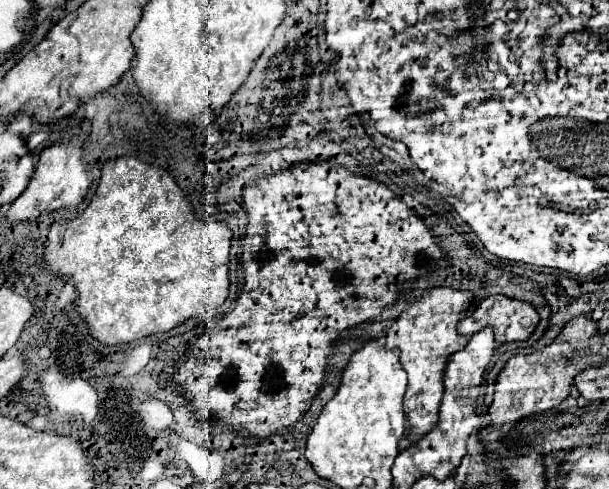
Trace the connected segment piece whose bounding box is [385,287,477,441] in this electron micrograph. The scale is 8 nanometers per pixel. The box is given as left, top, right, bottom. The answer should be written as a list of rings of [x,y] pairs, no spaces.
[[[431,287],[425,289],[421,299],[411,303],[391,325],[387,331],[387,347],[399,347],[401,365],[407,371],[407,391],[405,391],[405,415],[409,417],[407,435],[411,441],[417,441],[423,433],[431,431],[437,423],[439,401],[443,395],[443,369],[447,357],[457,349],[463,349],[469,341],[465,335],[457,333],[457,323],[471,315],[477,307],[477,297],[473,291],[457,291],[451,287]]]

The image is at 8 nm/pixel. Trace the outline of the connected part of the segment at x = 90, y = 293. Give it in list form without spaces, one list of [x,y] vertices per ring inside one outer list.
[[[133,155],[127,157],[117,157],[117,159],[109,159],[103,165],[103,177],[99,181],[97,193],[91,199],[89,207],[79,213],[77,217],[71,219],[59,219],[53,223],[49,235],[47,235],[47,247],[45,247],[45,265],[49,267],[51,273],[55,275],[65,275],[65,277],[73,277],[79,297],[75,301],[77,305],[77,313],[81,313],[81,317],[85,317],[91,335],[107,345],[119,345],[125,341],[133,341],[133,339],[141,339],[153,333],[163,333],[169,331],[177,325],[181,325],[183,321],[187,321],[189,317],[195,317],[199,313],[203,313],[207,309],[207,305],[221,305],[227,295],[229,295],[229,247],[231,247],[231,229],[225,221],[201,221],[195,217],[195,211],[191,207],[189,197],[183,193],[183,189],[177,185],[177,181],[163,169],[151,163],[145,163]]]

